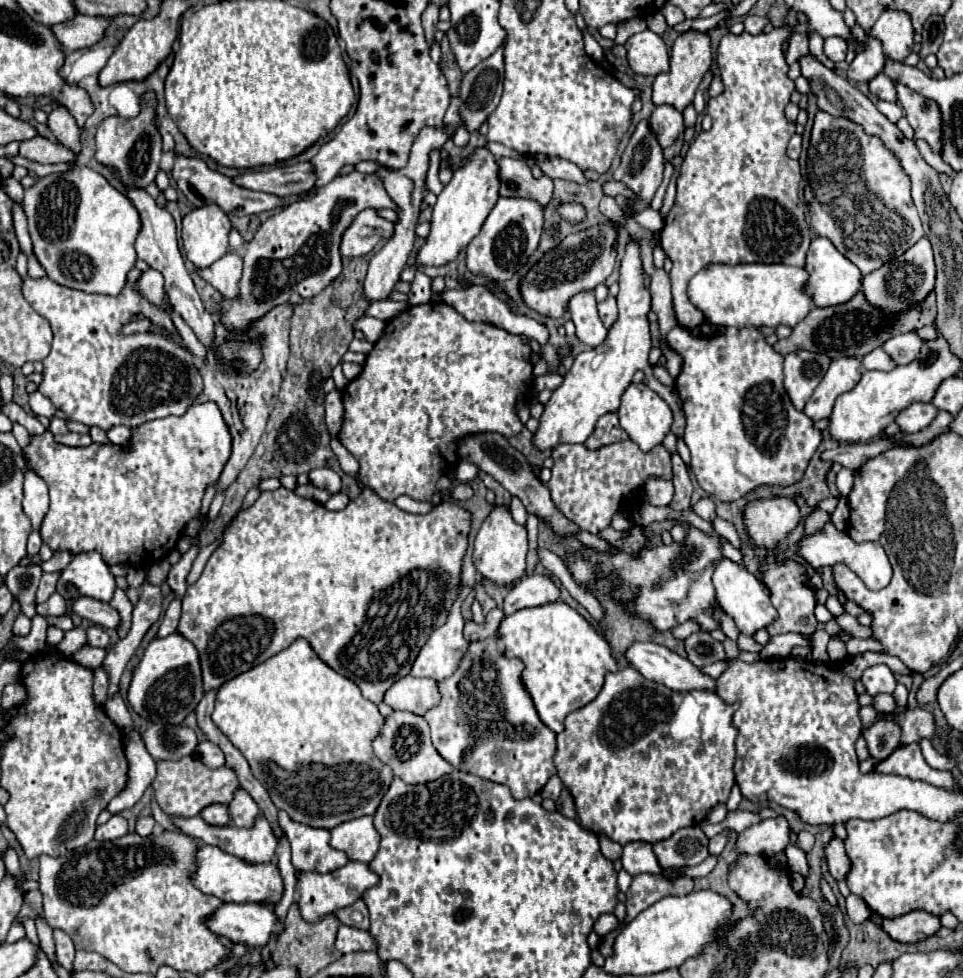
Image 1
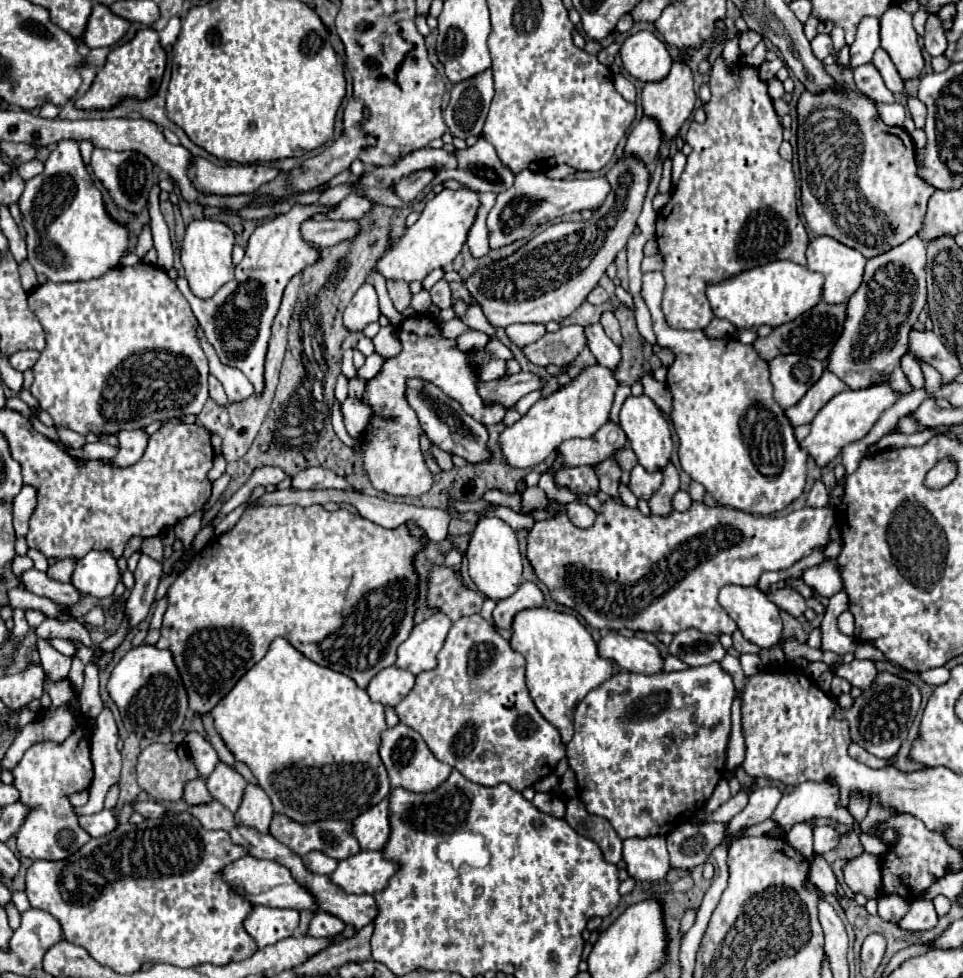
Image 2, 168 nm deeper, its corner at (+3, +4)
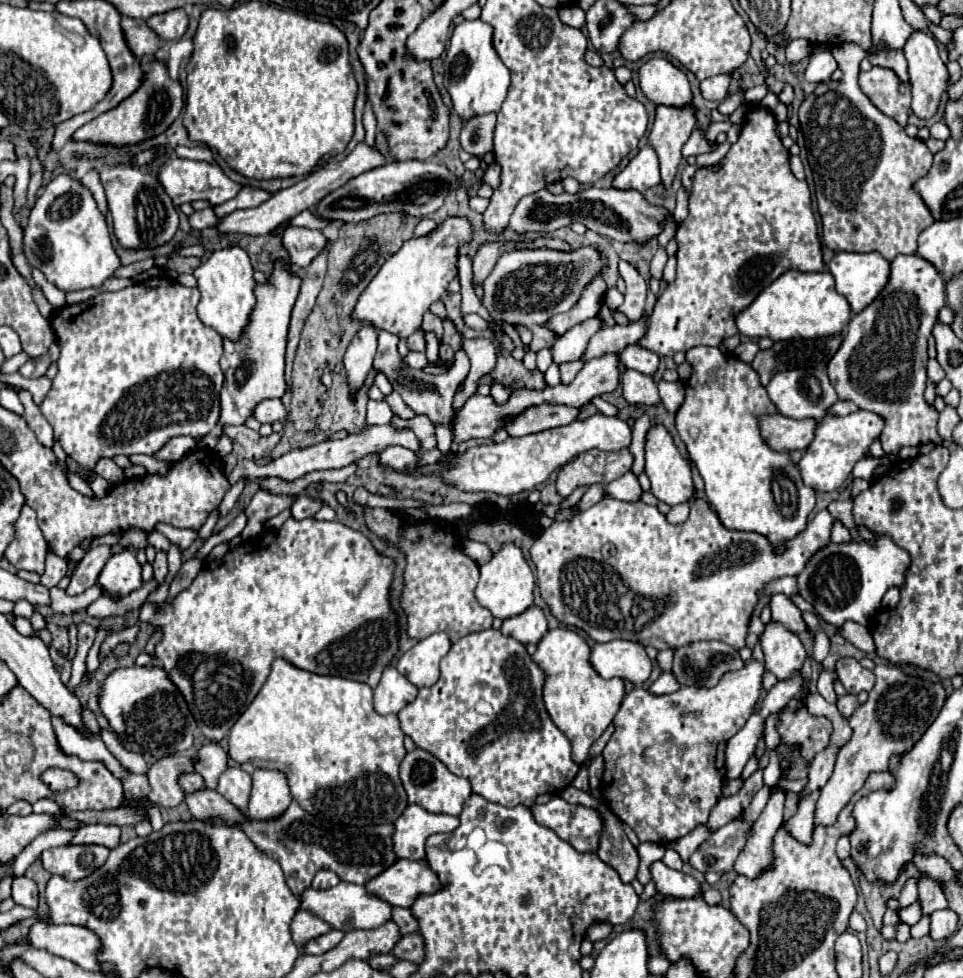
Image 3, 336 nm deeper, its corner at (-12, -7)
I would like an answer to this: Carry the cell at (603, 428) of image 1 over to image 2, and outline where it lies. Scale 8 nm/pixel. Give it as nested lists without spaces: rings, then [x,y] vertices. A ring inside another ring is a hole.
[[[608,422],[600,432],[592,438],[572,438],[558,446],[558,454],[562,456],[562,464],[568,468],[574,466],[596,466],[610,458],[626,444],[626,434],[620,426]]]

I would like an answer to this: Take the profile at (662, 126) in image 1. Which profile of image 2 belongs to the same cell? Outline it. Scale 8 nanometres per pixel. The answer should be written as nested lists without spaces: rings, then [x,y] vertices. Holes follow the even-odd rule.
[[[642,118],[638,122],[638,126],[628,134],[624,154],[626,156],[634,154],[640,162],[650,164],[656,160],[660,144],[662,144],[662,136],[660,136],[660,128],[658,128],[656,120]]]

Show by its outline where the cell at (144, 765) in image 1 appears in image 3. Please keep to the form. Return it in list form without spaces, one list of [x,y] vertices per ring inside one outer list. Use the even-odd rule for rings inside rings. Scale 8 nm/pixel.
[[[39,799],[39,801],[33,803],[33,811],[35,811],[35,813],[55,815],[55,813],[61,813],[61,811],[63,811],[63,805],[59,805],[59,803],[53,801],[53,799]]]

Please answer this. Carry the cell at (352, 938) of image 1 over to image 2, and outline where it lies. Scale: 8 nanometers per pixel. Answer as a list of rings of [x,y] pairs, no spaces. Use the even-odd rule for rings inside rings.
[[[316,912],[308,926],[308,936],[314,938],[336,938],[340,934],[340,928],[344,928],[344,922],[328,912]]]

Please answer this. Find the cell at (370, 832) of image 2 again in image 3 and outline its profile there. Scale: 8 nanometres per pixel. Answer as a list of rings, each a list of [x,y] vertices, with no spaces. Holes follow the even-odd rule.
[[[409,805],[393,825],[393,847],[401,859],[419,861],[425,857],[425,841],[433,833],[449,833],[459,825],[453,815],[433,815],[419,805]]]

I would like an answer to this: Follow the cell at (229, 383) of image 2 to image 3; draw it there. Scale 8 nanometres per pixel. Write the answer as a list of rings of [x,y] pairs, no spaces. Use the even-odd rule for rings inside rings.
[[[263,399],[263,403],[255,405],[253,417],[261,423],[275,423],[275,421],[285,423],[287,421],[287,409],[283,407],[281,399]]]

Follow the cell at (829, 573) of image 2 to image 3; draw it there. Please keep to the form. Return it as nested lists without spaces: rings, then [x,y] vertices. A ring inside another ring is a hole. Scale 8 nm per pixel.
[[[877,537],[875,547],[871,547],[867,541],[851,541],[847,545],[829,543],[807,561],[805,569],[797,575],[797,583],[801,589],[801,597],[813,603],[817,615],[823,621],[837,627],[841,627],[845,621],[867,625],[871,617],[881,609],[885,591],[891,585],[903,585],[907,567],[909,553],[899,549],[889,537]]]

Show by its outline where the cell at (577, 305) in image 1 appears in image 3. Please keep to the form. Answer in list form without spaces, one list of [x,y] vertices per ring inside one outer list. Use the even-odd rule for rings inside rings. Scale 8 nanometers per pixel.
[[[623,369],[621,375],[621,387],[623,387],[623,397],[627,403],[633,405],[655,405],[659,403],[659,393],[653,377],[643,375],[639,371]]]

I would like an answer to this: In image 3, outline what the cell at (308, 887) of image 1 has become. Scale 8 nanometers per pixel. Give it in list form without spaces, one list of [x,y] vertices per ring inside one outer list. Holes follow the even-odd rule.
[[[397,859],[387,871],[365,883],[369,895],[375,895],[395,907],[411,907],[419,893],[433,893],[439,889],[437,875],[425,861]]]

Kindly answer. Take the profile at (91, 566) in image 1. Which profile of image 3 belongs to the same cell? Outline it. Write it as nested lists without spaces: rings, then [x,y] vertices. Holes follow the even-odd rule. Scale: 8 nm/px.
[[[127,549],[123,553],[113,555],[99,573],[97,583],[101,585],[103,593],[117,599],[123,599],[131,591],[139,589],[143,581],[141,581],[141,565],[137,563],[135,553]]]

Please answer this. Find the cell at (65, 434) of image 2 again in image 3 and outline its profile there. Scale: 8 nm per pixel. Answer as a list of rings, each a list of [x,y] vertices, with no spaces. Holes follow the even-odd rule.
[[[99,459],[99,463],[95,465],[95,473],[113,483],[123,481],[123,471],[113,463],[113,459]]]

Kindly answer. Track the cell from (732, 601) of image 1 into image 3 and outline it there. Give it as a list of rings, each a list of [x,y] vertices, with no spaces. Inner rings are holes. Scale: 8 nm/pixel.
[[[769,621],[759,635],[759,643],[765,653],[765,667],[775,673],[777,679],[791,677],[793,671],[801,669],[807,657],[807,651],[799,637],[787,631],[783,623]]]

